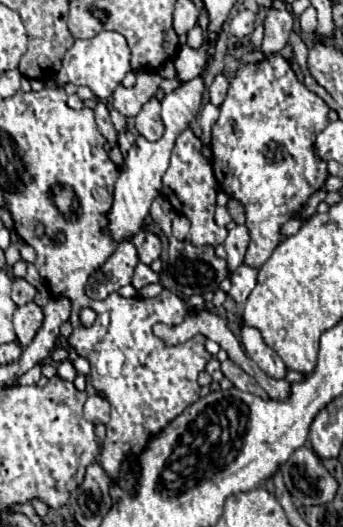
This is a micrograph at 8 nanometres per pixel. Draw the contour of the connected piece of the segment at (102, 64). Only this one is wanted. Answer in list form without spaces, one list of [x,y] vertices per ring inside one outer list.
[[[102,31],[92,39],[74,41],[72,49],[68,49],[62,61],[62,69],[56,73],[56,81],[58,85],[66,83],[86,85],[98,99],[108,101],[128,71],[130,71],[130,49],[124,35],[116,31]]]

